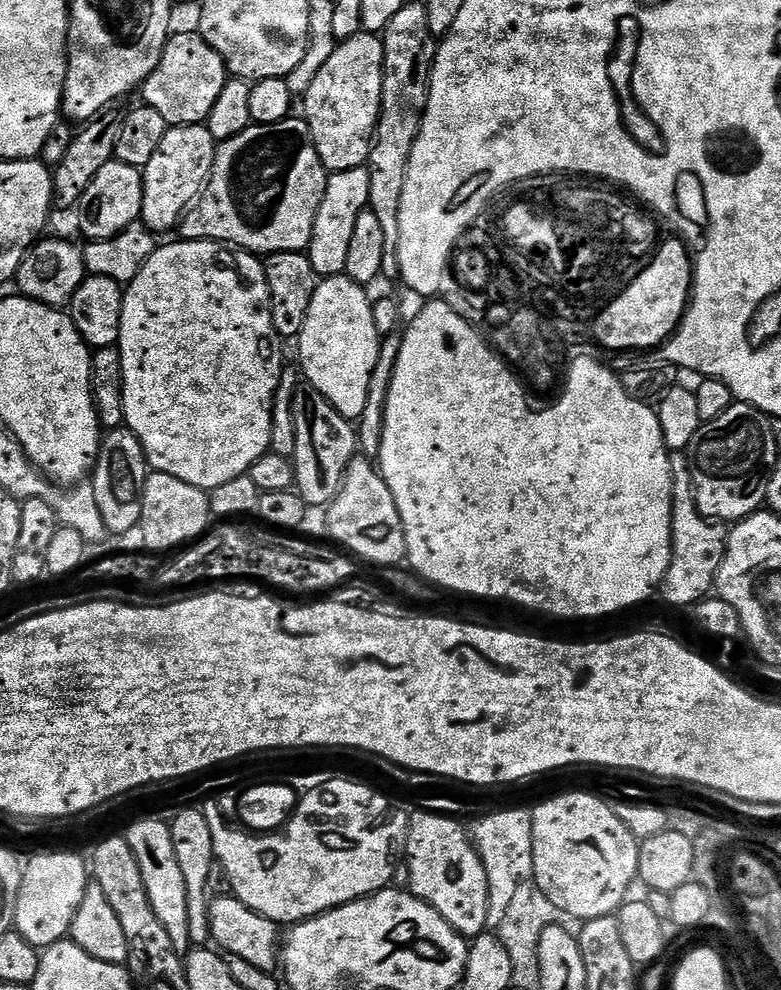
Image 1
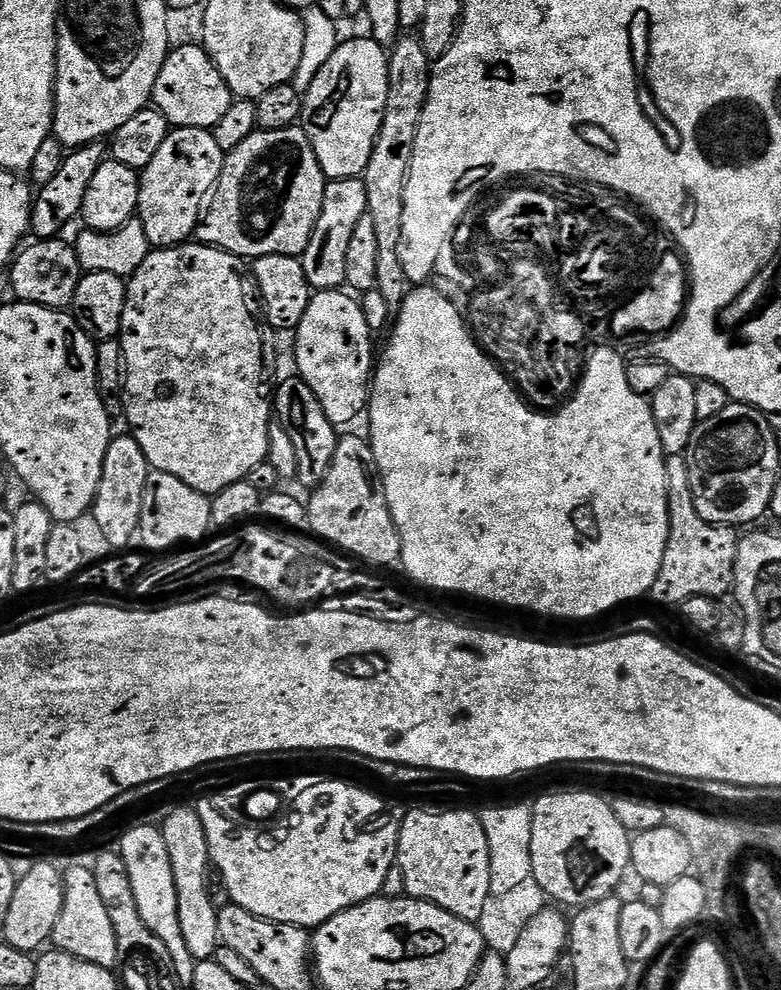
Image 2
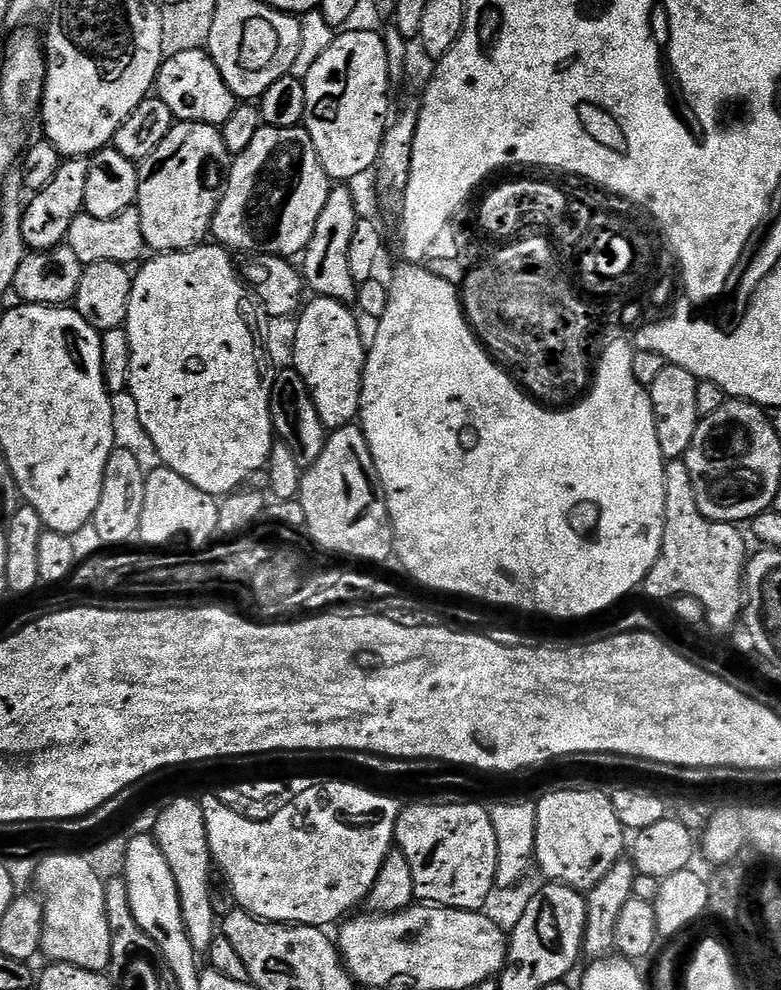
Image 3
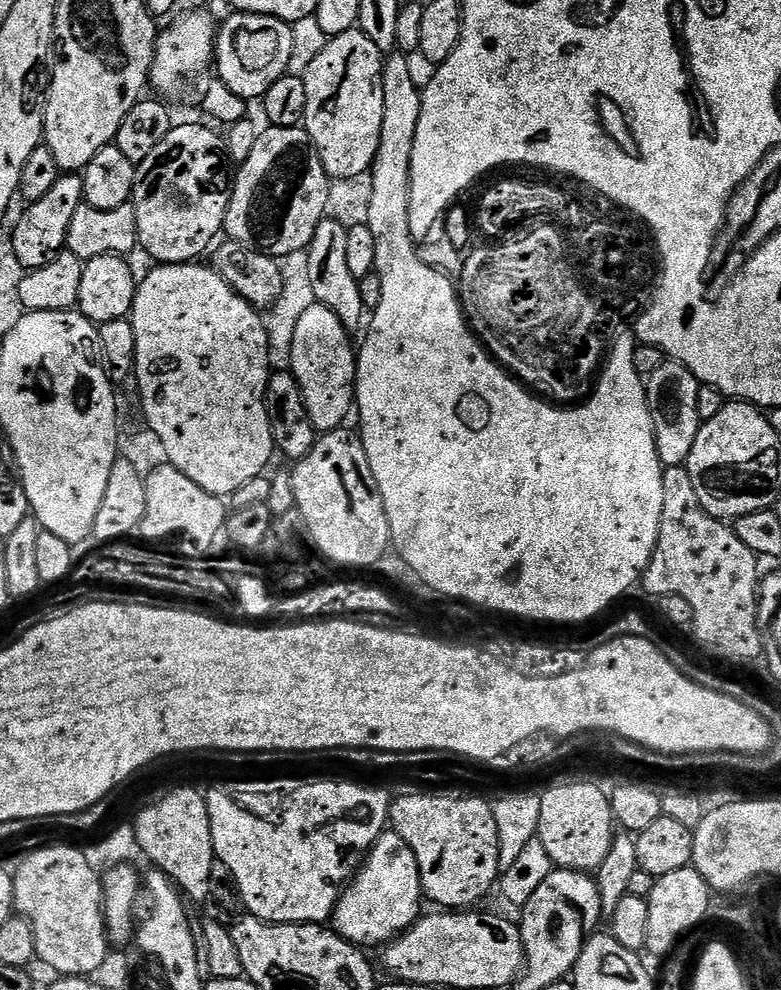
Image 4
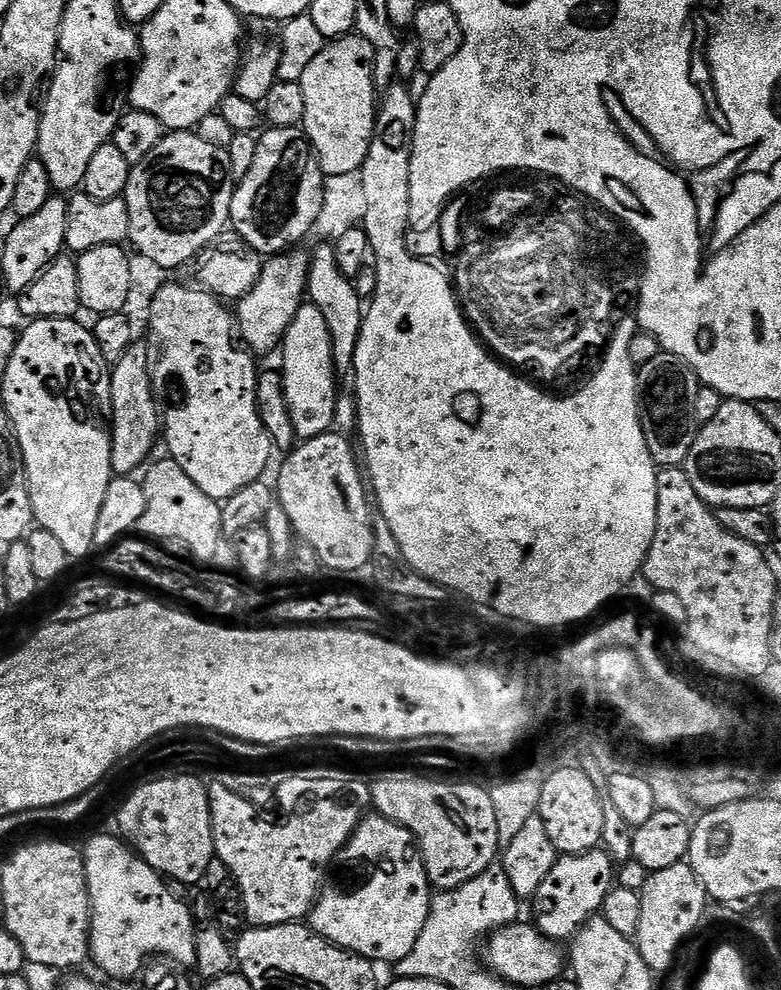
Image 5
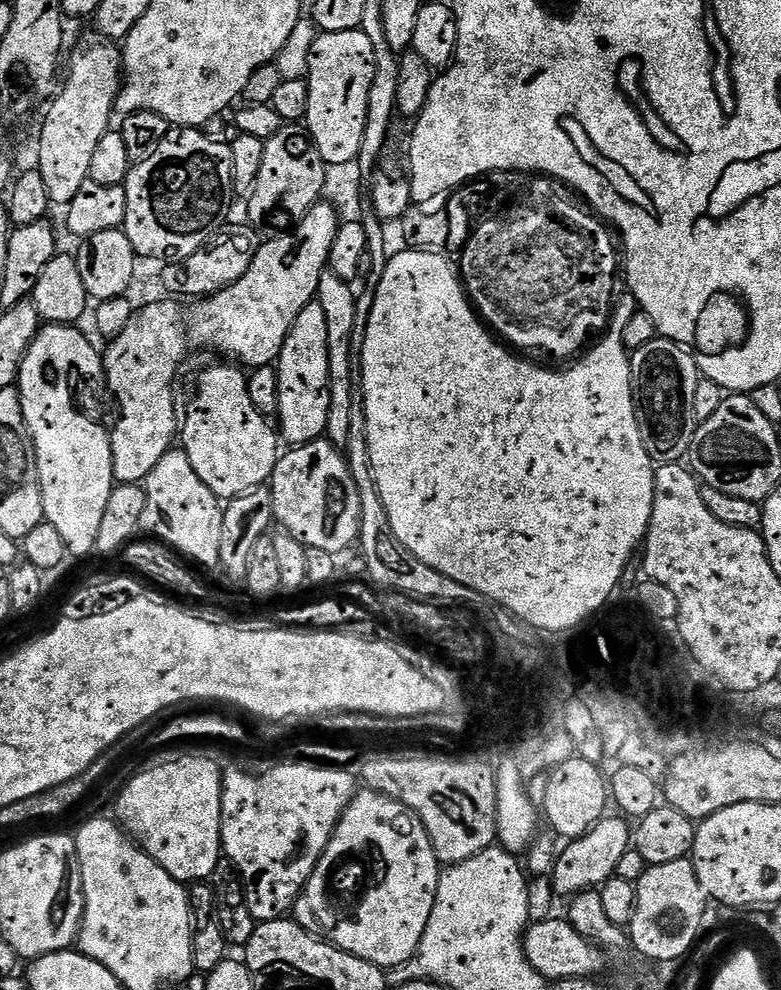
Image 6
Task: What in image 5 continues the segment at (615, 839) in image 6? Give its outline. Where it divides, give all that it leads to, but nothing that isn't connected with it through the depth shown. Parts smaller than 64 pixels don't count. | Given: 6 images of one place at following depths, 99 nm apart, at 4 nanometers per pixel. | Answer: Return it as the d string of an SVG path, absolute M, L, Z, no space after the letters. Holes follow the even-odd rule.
M593 850L579 852L573 856L564 854L546 880L538 886L531 901L534 923L545 936L557 942L571 941L577 930L591 916L597 915L604 907L606 894L614 887L614 861L607 852Z

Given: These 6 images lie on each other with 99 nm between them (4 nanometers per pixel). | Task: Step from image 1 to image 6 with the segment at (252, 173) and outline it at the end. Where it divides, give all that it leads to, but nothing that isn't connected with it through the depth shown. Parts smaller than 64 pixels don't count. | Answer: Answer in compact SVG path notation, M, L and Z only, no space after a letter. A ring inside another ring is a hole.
M283 130L264 141L262 170L258 170L258 182L254 182L252 194L246 200L247 223L257 230L273 228L273 233L283 234L295 228L325 195L326 165L315 144L300 132Z

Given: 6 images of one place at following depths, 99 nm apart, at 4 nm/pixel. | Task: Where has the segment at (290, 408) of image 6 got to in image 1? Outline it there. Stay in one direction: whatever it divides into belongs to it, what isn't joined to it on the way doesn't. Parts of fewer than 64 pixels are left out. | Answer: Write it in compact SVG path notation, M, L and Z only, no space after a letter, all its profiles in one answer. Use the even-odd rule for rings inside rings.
M347 274L339 276L330 276L321 279L317 283L312 301L306 314L306 322L302 326L298 337L300 343L300 368L304 371L303 379L312 385L326 402L342 418L356 422L359 421L360 415L366 408L367 394L370 385L370 376L374 373L375 363L378 362L379 348L382 337L375 329L374 314L372 313L373 301L368 300L368 296L363 287L351 280Z

